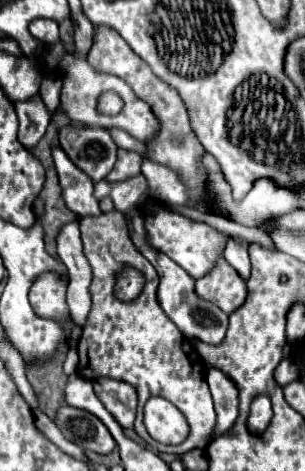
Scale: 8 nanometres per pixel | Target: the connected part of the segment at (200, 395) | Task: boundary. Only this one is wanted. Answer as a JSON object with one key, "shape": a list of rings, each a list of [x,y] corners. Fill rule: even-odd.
{"shape":[[[120,211],[102,213],[98,217],[80,219],[80,231],[84,253],[92,265],[94,279],[90,285],[92,295],[92,311],[88,315],[88,323],[82,331],[82,339],[78,343],[78,369],[76,373],[88,381],[98,377],[122,379],[130,383],[137,391],[138,407],[134,421],[134,430],[150,447],[162,453],[184,455],[192,449],[206,449],[212,441],[212,431],[216,429],[216,413],[212,405],[212,395],[204,377],[204,363],[190,341],[178,331],[178,327],[162,313],[158,305],[156,287],[158,275],[154,267],[146,261],[146,257],[134,247],[130,241],[126,219]],[[124,267],[138,269],[146,275],[146,291],[142,291],[132,303],[122,303],[114,295],[114,285],[118,273]],[[150,397],[170,399],[182,413],[186,415],[192,431],[188,439],[180,445],[162,445],[156,443],[144,429],[142,423],[142,407]]]}

